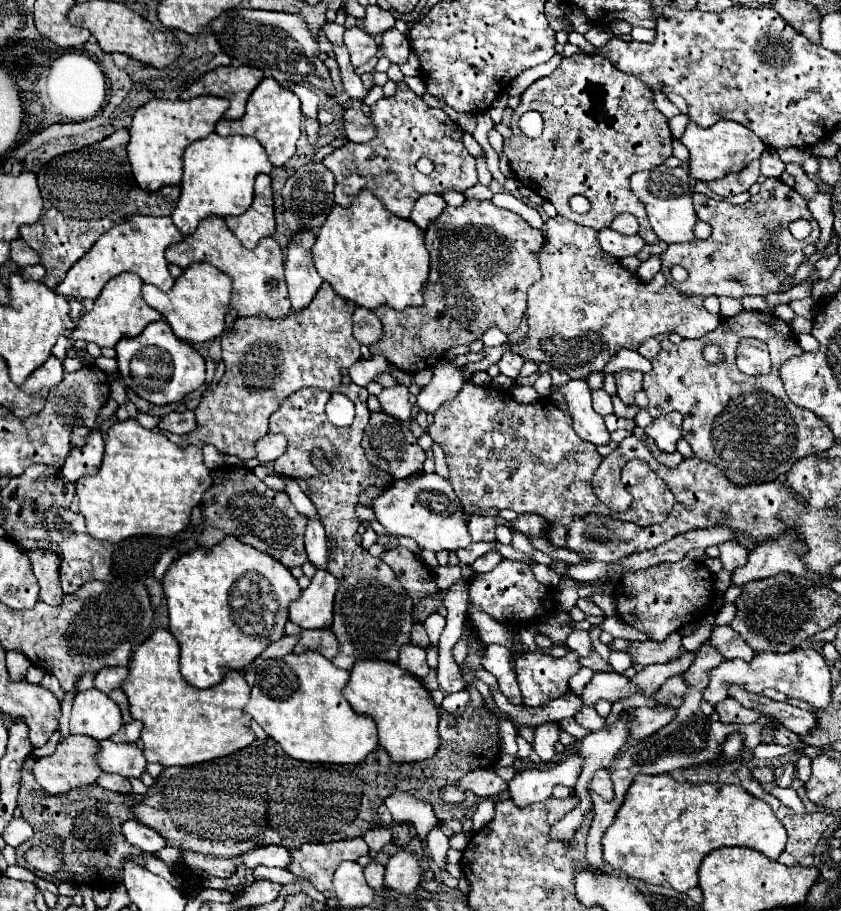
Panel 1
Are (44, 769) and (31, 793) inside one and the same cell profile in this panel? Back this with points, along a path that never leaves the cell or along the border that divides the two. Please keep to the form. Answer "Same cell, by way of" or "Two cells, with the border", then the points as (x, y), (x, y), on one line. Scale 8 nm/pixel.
Two cells, with the border (38, 758), (35, 760), (33, 774), (46, 793), (50, 793), (53, 796), (64, 796), (66, 793), (78, 789)

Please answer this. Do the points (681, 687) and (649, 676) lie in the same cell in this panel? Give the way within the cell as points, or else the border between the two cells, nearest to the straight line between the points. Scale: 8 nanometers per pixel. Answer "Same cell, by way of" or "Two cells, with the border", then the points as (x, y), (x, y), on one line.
Two cells, with the border (653, 697), (660, 690), (660, 687), (663, 685), (663, 682), (666, 682), (668, 679), (670, 679), (670, 677), (675, 677), (676, 673), (682, 673)

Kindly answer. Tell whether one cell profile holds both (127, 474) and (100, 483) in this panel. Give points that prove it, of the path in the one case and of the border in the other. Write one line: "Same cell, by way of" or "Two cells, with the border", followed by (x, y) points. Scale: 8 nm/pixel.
Same cell, by way of (114, 483)

